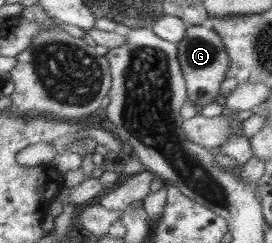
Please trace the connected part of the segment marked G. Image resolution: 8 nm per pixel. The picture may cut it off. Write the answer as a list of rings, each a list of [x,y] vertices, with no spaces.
[[[187,25],[186,34],[176,43],[177,59],[185,80],[185,91],[194,105],[207,105],[220,94],[220,82],[228,68],[228,53],[222,39],[210,27]]]

